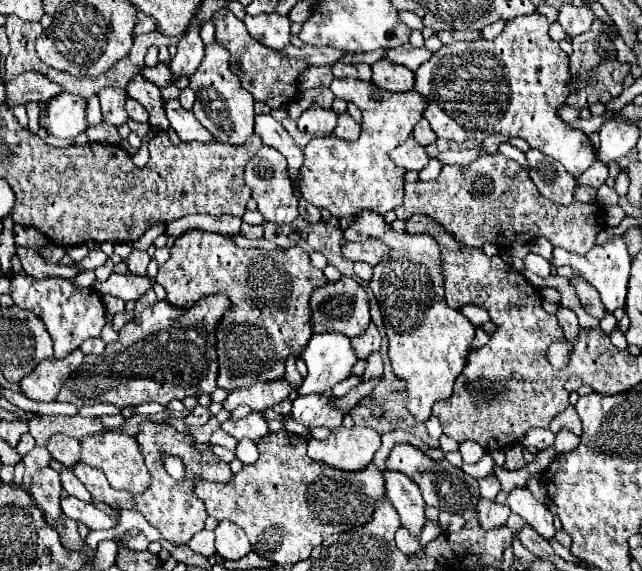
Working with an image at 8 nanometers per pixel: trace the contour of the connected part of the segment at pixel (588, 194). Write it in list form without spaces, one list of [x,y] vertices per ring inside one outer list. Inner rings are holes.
[[[576,187],[576,191],[574,191],[574,199],[580,201],[580,203],[596,201],[596,191],[590,189],[590,187]]]

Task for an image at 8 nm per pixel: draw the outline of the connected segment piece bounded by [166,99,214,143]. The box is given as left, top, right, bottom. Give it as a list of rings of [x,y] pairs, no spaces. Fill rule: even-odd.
[[[172,99],[166,103],[166,115],[170,121],[170,127],[176,131],[176,135],[190,143],[190,141],[202,141],[202,143],[212,143],[212,135],[210,131],[206,131],[206,127],[194,117],[192,111],[182,109],[180,101]]]

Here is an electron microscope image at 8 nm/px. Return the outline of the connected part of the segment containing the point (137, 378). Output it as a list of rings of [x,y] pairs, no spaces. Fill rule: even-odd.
[[[224,295],[206,297],[186,313],[174,311],[168,301],[158,301],[134,317],[120,331],[118,341],[106,345],[102,355],[86,355],[70,381],[62,385],[58,401],[72,403],[78,409],[96,403],[112,403],[124,409],[152,401],[168,405],[172,399],[188,395],[210,395],[216,389],[218,375],[214,329],[226,307],[230,301]]]

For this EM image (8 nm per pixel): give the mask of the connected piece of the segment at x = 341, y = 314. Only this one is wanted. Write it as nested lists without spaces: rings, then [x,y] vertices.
[[[342,277],[338,283],[328,283],[322,289],[316,289],[312,293],[312,321],[314,321],[314,333],[322,331],[338,331],[346,337],[358,337],[362,335],[370,325],[370,311],[368,311],[368,295],[364,287],[350,277]]]

